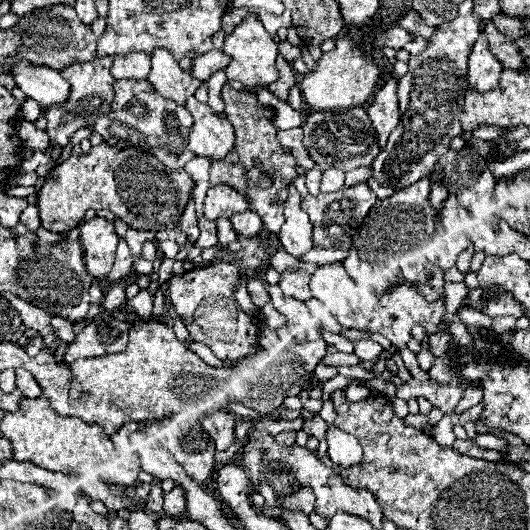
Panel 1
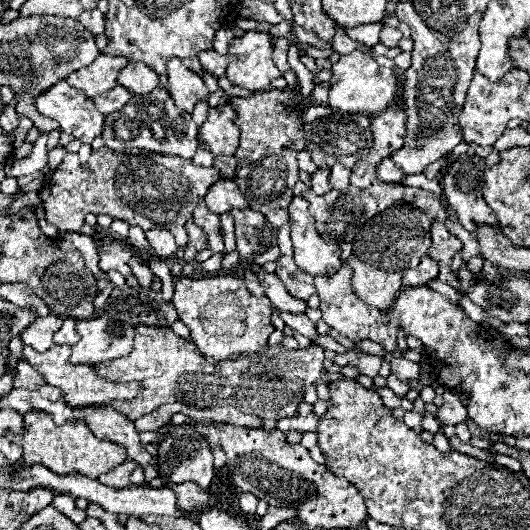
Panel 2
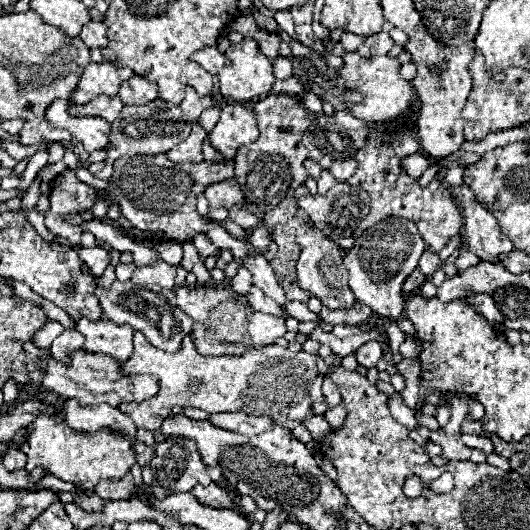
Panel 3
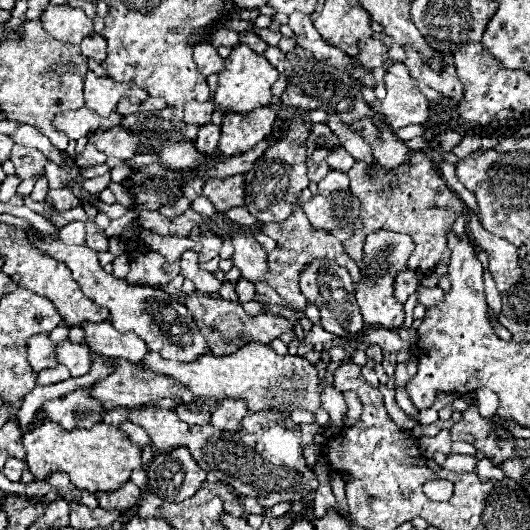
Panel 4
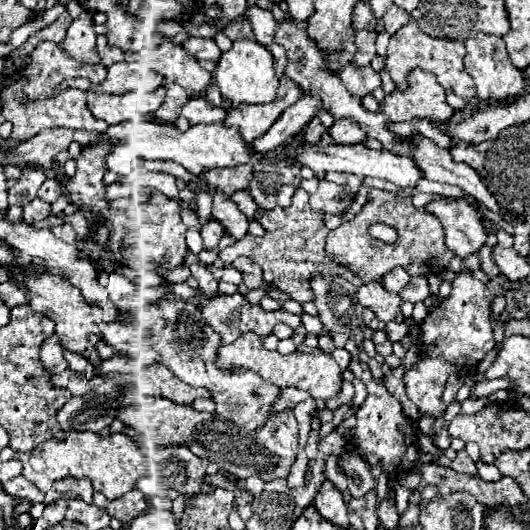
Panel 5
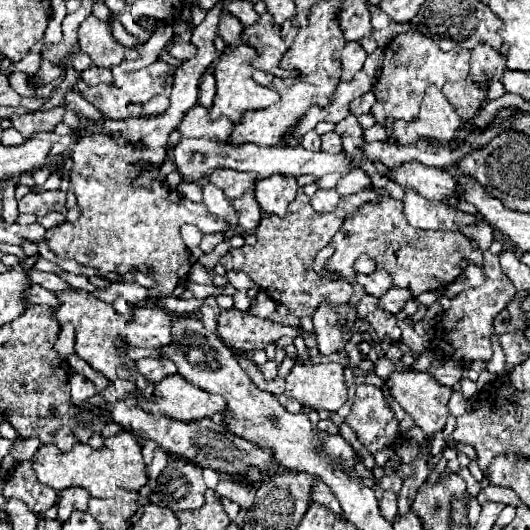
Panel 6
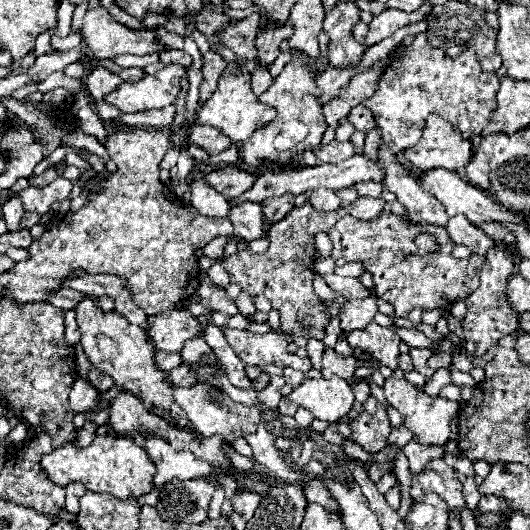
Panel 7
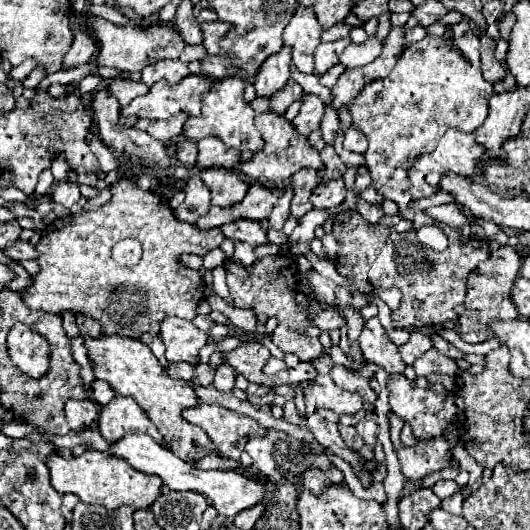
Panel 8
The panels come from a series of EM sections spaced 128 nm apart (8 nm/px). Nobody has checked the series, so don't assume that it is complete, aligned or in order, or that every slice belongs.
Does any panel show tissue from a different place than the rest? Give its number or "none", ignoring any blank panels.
none

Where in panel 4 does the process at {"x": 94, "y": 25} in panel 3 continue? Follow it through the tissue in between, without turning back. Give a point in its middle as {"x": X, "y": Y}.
{"x": 94, "y": 47}

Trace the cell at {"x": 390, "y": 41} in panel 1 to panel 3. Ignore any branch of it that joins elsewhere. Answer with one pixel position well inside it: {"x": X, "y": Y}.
{"x": 382, "y": 43}

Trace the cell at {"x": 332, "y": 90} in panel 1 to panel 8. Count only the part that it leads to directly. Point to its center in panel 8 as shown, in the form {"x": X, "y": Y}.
{"x": 455, "y": 152}

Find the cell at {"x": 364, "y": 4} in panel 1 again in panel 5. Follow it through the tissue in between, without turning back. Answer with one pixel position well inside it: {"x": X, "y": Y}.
{"x": 332, "y": 27}

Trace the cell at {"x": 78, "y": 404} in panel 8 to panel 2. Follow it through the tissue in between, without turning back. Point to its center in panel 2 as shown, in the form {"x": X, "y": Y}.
{"x": 68, "y": 335}

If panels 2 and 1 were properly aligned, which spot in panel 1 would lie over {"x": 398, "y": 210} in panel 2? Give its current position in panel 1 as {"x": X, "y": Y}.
{"x": 395, "y": 212}

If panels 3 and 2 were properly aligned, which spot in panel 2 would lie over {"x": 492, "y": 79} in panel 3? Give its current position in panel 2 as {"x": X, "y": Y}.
{"x": 492, "y": 79}

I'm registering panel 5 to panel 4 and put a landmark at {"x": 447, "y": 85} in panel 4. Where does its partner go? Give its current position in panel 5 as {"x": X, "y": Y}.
{"x": 449, "y": 73}

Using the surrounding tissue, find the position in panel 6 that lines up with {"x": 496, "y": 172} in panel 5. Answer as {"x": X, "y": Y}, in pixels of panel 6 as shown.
{"x": 494, "y": 177}

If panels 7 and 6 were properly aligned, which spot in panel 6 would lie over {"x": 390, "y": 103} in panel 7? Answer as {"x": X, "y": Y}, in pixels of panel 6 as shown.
{"x": 390, "y": 96}

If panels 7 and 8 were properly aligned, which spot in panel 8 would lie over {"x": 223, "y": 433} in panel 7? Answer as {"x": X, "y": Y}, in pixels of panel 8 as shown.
{"x": 220, "y": 440}

